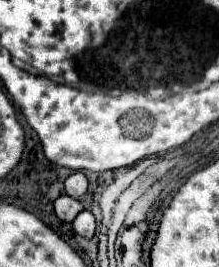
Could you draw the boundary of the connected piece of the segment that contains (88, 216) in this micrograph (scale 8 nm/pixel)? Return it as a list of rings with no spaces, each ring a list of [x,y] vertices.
[[[82,211],[78,213],[78,217],[74,219],[74,231],[82,237],[94,237],[94,231],[96,231],[96,221],[94,221],[94,215],[90,211]]]

